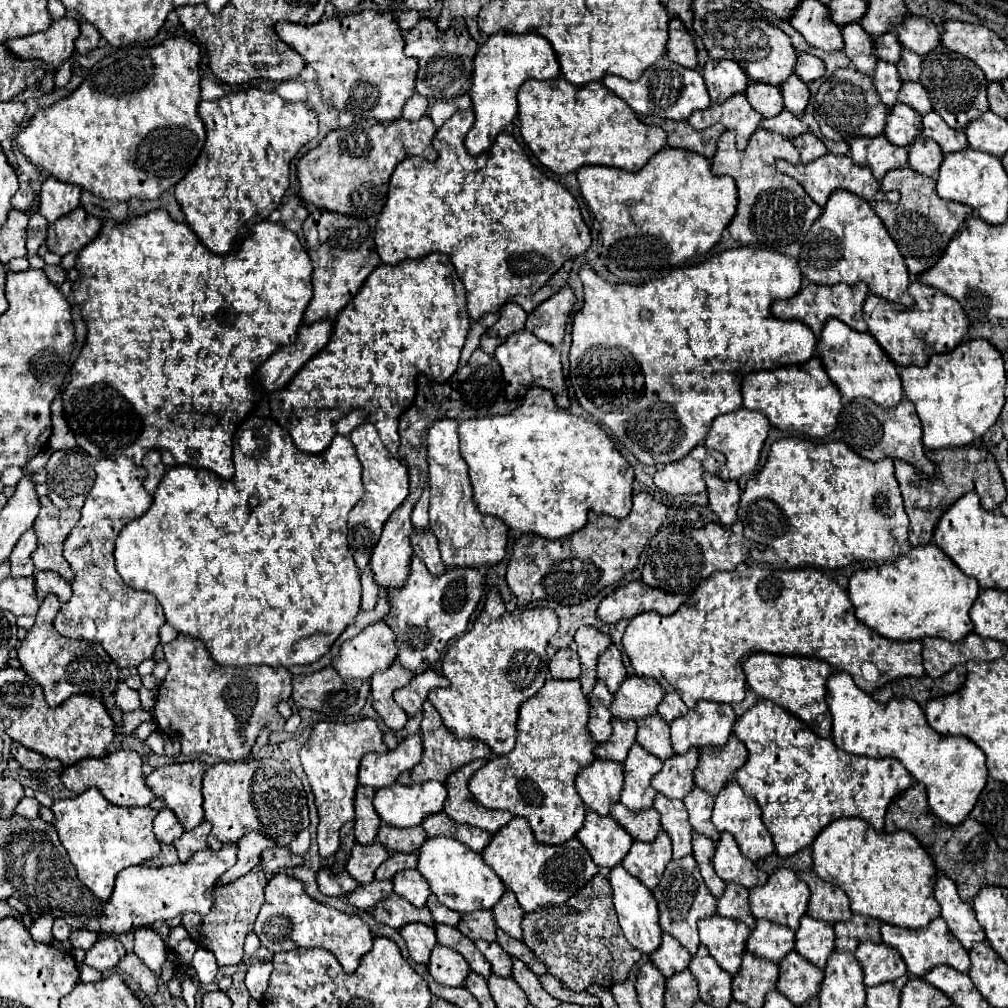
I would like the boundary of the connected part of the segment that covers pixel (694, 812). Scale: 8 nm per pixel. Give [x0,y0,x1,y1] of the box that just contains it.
[684,788,720,842]

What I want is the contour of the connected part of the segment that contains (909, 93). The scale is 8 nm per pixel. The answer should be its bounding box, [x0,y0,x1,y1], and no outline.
[898,82,932,116]

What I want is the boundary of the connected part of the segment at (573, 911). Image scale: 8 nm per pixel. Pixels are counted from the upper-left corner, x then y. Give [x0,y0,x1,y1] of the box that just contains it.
[522,874,642,992]

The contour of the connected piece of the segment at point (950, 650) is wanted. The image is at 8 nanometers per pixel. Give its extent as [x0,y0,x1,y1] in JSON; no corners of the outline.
[922,634,1004,678]

